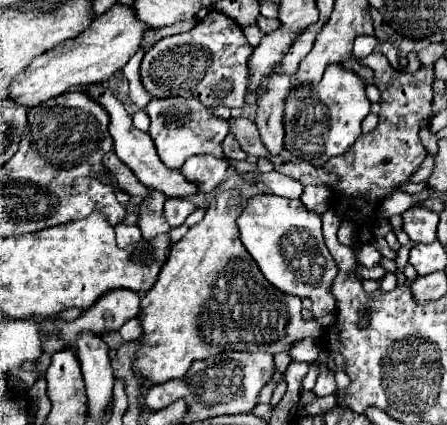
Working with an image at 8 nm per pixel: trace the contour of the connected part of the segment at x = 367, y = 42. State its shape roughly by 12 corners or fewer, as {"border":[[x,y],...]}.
{"border":[[357,36],[353,56],[361,62],[377,46],[375,36]]}

